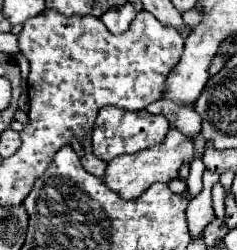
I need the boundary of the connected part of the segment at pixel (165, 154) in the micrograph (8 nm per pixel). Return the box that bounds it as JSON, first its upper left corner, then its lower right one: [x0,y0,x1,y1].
[103,131,195,201]

